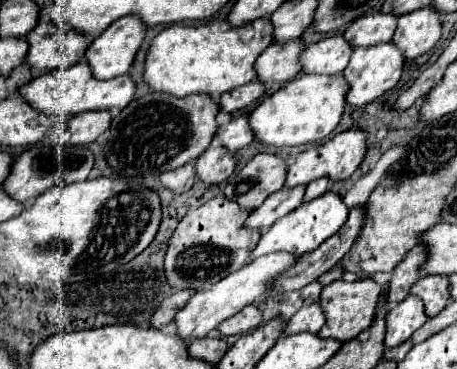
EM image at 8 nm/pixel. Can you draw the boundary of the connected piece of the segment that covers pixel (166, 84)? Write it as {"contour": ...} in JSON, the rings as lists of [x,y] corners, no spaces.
{"contour":[[[262,17],[240,27],[228,21],[210,21],[196,27],[170,25],[150,45],[144,79],[154,91],[164,91],[176,97],[208,93],[218,99],[222,93],[256,79],[254,61],[268,45],[272,45],[272,31],[270,17]]]}

